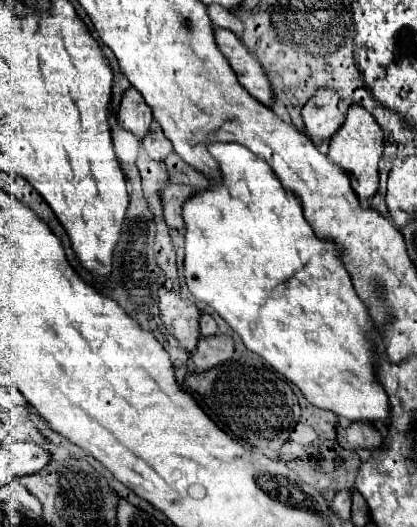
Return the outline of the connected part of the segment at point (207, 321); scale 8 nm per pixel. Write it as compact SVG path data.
M205 313L205 315L199 317L199 329L201 329L201 333L205 337L209 337L209 335L215 335L217 333L217 323L215 323L215 319L211 315Z

